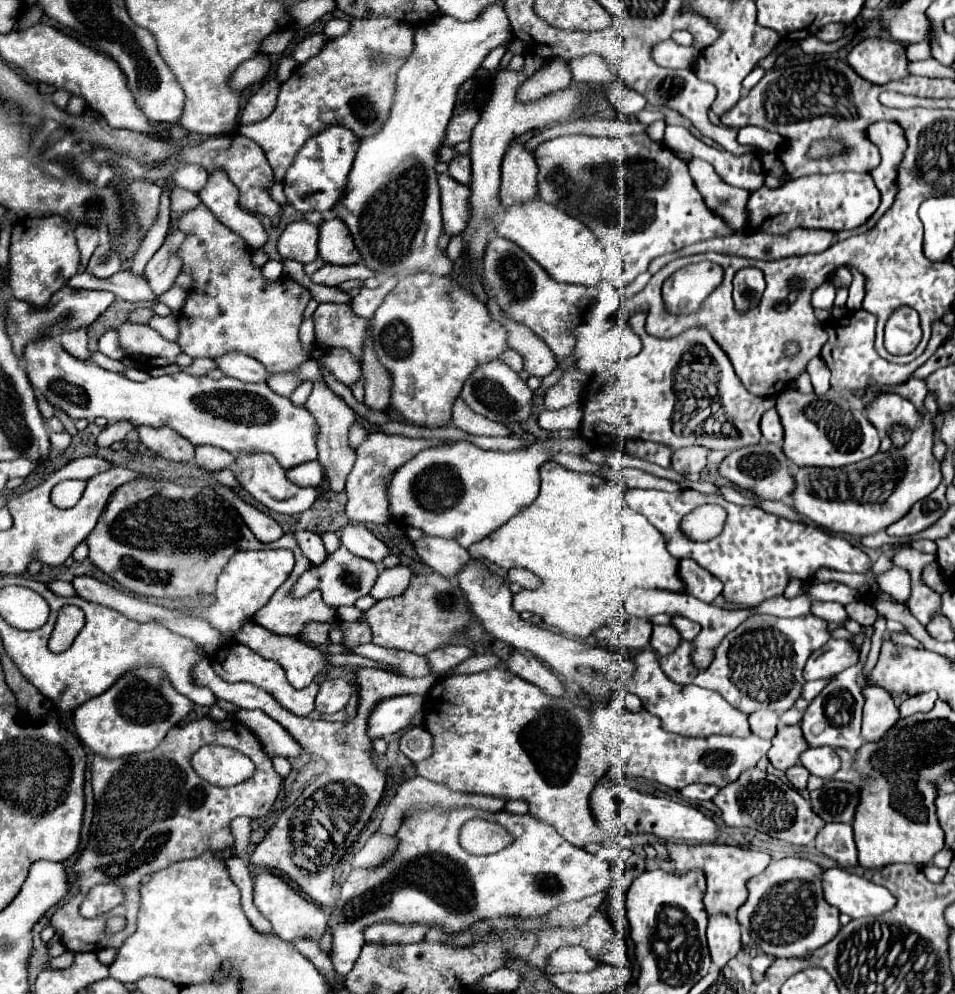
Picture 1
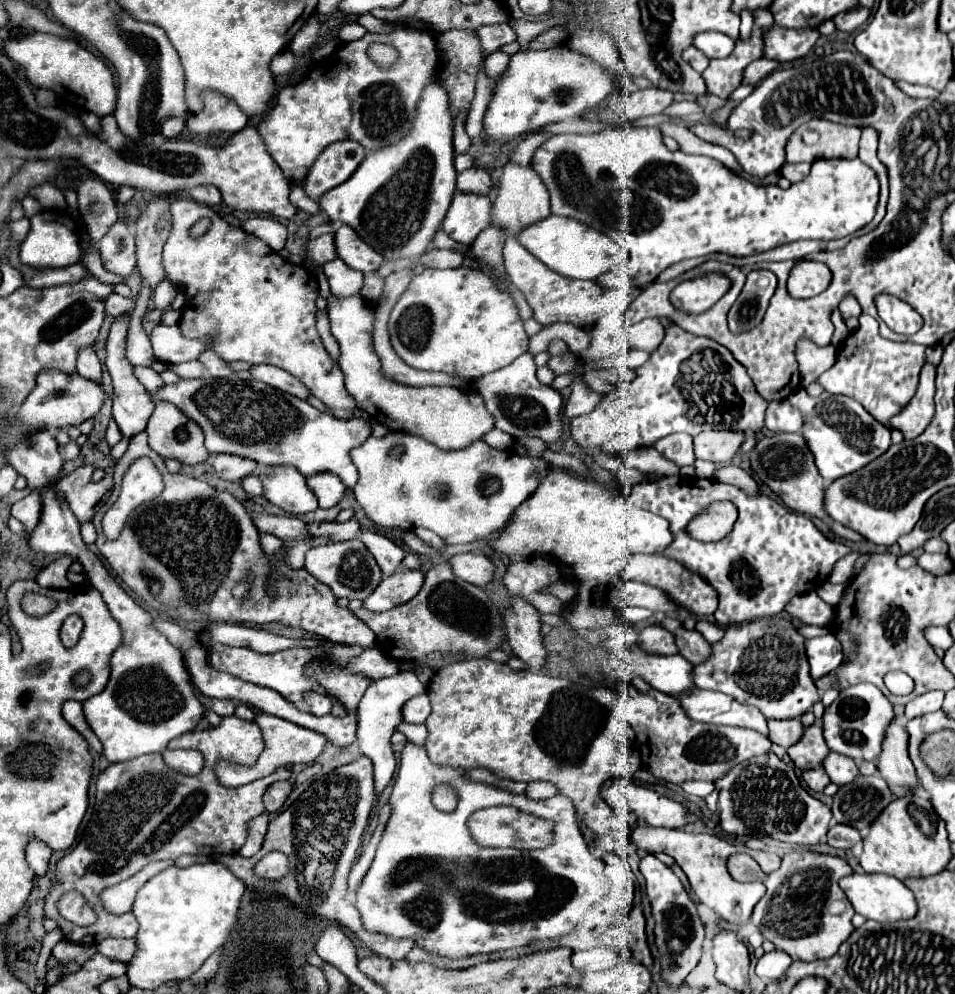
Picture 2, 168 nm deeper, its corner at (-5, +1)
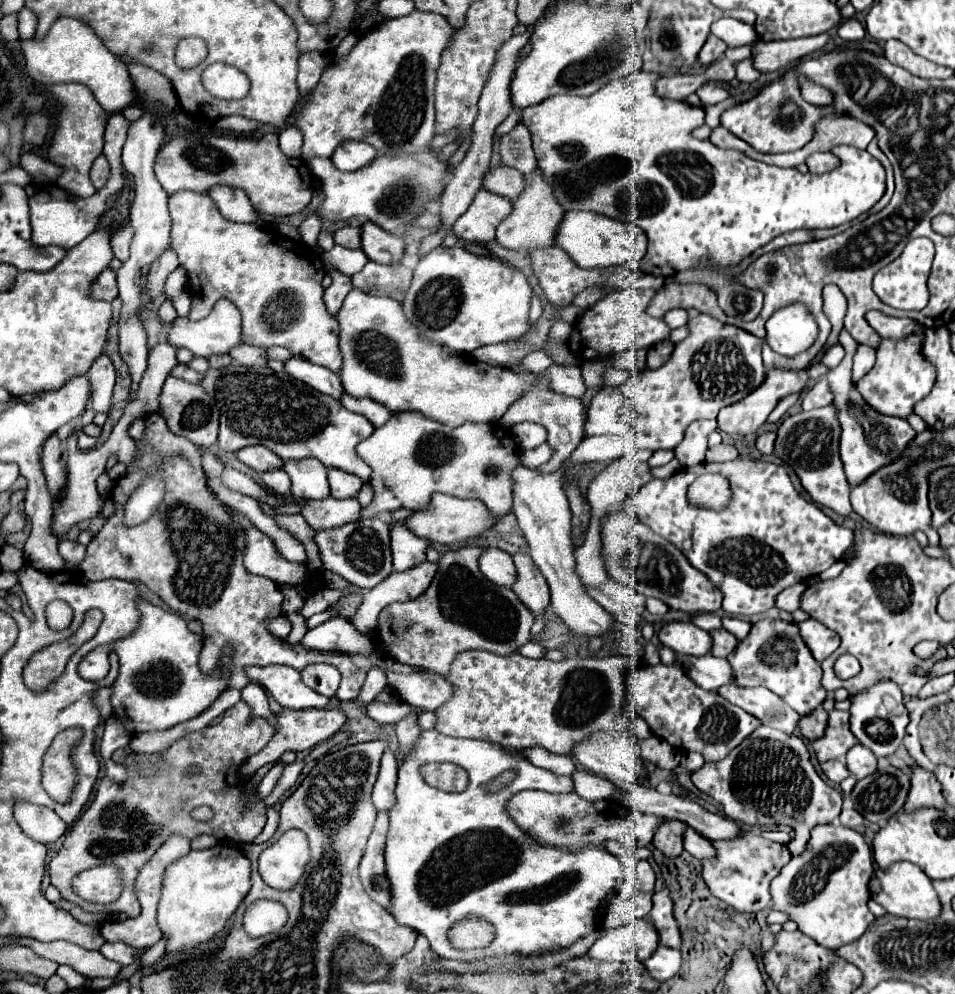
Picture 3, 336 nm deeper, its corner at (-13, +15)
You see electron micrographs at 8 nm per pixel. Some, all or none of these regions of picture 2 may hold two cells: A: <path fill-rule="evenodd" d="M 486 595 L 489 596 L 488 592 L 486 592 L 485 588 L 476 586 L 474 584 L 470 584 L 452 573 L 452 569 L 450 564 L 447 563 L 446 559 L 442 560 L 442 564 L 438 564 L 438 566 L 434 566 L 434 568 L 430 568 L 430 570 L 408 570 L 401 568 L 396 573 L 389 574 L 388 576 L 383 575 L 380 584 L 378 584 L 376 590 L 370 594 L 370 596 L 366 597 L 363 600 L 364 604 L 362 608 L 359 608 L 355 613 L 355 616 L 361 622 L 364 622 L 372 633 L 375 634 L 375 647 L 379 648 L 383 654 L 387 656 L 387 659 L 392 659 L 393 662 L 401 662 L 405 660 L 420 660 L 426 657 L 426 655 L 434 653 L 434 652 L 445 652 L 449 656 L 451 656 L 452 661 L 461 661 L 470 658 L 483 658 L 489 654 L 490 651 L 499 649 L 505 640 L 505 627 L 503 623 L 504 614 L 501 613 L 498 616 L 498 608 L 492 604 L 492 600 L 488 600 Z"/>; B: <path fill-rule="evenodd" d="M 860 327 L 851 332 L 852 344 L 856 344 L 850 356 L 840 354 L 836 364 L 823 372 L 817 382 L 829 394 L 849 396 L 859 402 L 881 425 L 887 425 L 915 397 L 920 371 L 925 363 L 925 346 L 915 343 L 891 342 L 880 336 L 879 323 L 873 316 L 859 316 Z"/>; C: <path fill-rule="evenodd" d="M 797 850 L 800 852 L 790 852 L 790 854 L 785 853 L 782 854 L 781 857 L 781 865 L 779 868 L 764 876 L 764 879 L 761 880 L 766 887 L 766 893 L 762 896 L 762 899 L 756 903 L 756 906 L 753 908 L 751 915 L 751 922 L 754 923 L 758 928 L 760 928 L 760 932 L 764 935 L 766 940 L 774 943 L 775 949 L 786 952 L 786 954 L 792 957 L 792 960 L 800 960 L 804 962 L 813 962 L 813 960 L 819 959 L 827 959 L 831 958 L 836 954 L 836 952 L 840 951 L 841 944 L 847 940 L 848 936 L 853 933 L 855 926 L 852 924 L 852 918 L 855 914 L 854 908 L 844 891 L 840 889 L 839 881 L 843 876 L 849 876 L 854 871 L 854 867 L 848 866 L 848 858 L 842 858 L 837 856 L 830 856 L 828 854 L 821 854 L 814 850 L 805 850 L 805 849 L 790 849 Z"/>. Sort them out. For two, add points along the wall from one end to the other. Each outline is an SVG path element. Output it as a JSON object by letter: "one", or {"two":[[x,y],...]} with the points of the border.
{"A":{"two":[[425,572],[421,587],[404,603],[381,611],[362,608]]},"B":"one","C":"one"}

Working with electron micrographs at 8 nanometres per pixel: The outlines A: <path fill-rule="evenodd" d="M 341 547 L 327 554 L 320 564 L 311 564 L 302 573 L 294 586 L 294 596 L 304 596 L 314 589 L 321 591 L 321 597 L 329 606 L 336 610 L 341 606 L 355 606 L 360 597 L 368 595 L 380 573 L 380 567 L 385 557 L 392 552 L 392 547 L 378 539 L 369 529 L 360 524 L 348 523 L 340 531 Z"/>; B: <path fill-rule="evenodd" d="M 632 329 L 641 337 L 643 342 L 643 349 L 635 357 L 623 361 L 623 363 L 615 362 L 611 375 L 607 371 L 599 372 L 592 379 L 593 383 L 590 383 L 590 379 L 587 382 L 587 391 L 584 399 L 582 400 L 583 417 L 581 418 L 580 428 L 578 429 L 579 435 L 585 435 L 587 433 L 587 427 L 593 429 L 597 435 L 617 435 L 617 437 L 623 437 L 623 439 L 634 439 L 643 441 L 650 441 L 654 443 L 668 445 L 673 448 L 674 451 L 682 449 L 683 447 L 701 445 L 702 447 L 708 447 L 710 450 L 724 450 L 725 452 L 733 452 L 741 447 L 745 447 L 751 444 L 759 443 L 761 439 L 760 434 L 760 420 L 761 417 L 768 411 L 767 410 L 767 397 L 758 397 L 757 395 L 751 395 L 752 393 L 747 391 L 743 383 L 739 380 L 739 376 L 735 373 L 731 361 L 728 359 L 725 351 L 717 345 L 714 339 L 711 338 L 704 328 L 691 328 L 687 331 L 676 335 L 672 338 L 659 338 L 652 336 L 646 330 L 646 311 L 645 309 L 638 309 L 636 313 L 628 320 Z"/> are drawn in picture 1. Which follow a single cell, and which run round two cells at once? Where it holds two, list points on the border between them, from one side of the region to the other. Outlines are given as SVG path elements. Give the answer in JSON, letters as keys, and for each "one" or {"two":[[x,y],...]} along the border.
{"A":{"two":[[342,545],[354,554],[367,558],[379,567]]},"B":"one"}

